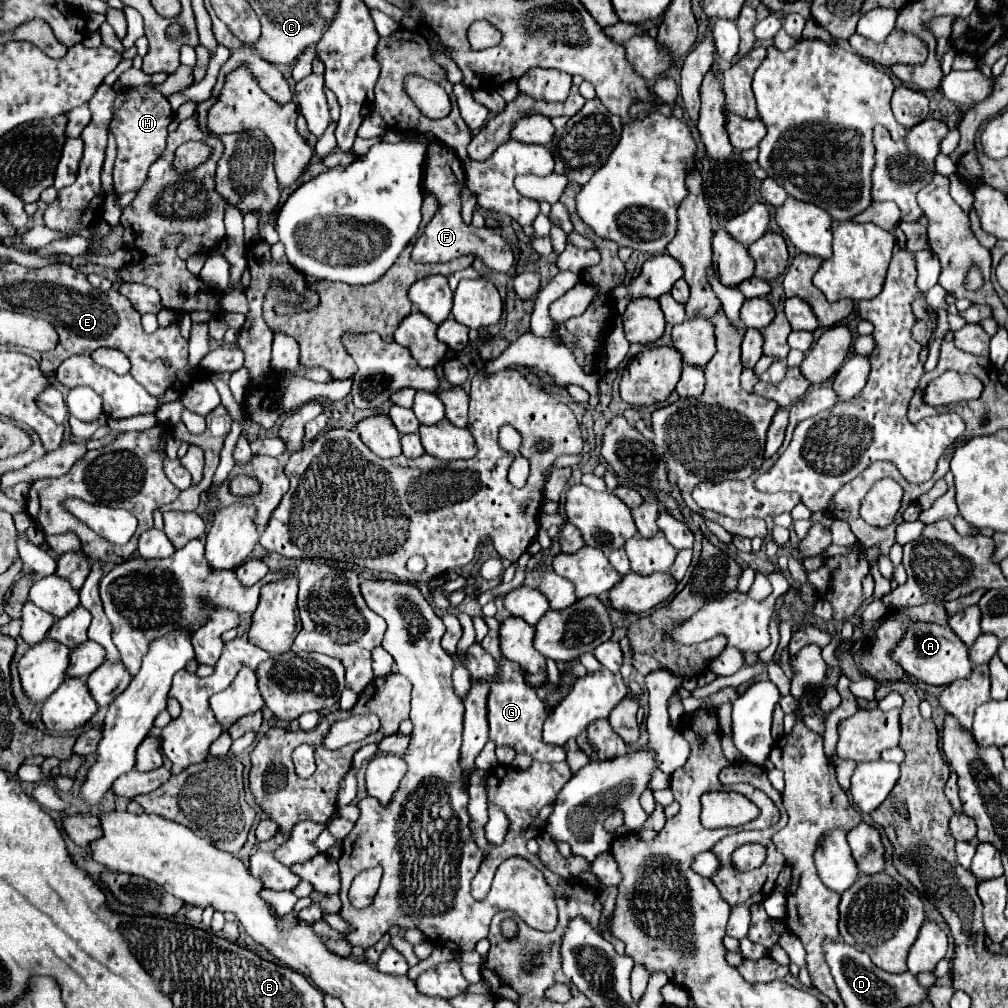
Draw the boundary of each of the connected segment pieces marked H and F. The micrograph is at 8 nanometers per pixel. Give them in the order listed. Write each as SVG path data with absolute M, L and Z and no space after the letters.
M152 84L134 86L124 90L126 100L116 110L114 120L110 122L110 132L116 138L118 156L114 164L114 190L122 196L128 190L138 190L148 174L148 168L160 158L166 148L168 124L172 122L172 110L166 96L154 90Z
M432 142L428 146L428 164L424 176L424 188L428 194L436 194L440 200L440 212L430 220L424 234L416 240L411 258L414 262L450 262L458 256L472 254L484 262L484 266L492 272L508 272L514 262L512 248L504 242L498 230L492 228L474 228L464 224L460 216L460 184L464 180L464 172L456 156L442 146L442 142Z

